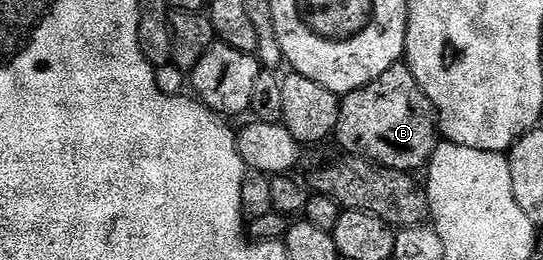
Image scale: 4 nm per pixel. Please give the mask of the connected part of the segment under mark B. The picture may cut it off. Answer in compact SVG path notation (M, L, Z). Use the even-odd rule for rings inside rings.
M402 62L391 66L387 74L379 74L375 82L340 97L341 109L335 140L341 143L342 153L359 160L369 160L372 164L382 164L385 168L410 174L416 168L424 169L439 143L439 121L433 110L433 103L423 94L419 82L411 74L408 64Z

